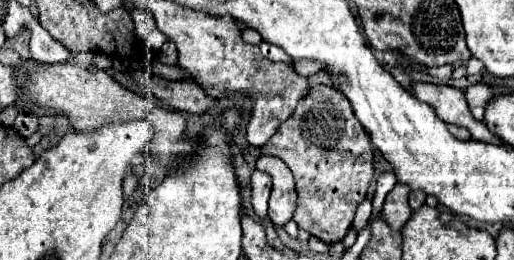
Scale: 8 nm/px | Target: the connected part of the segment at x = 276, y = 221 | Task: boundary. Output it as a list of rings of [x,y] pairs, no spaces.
[[[259,156],[257,168],[273,178],[273,188],[269,198],[269,218],[273,226],[283,228],[297,210],[297,190],[293,174],[279,158],[271,156]]]

